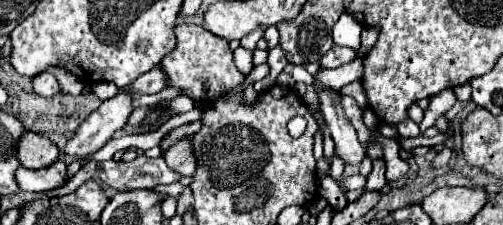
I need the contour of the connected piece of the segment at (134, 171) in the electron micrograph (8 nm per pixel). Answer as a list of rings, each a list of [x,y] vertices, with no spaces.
[[[139,155],[137,159],[129,163],[111,159],[101,165],[91,159],[77,175],[69,179],[65,187],[51,191],[51,193],[43,193],[43,195],[55,197],[59,193],[71,193],[79,185],[83,185],[87,179],[97,179],[97,177],[113,189],[153,189],[155,185],[161,185],[161,183],[181,181],[181,175],[169,171],[169,167],[165,167],[161,157],[149,159],[145,155]]]

